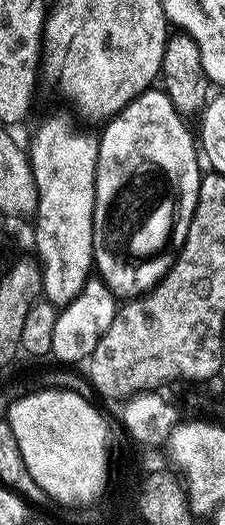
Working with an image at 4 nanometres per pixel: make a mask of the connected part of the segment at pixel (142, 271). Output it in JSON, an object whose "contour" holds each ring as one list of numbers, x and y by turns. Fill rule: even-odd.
{"contour":[[149,88,107,119,108,127,99,135,92,260,99,277,117,299,135,299,157,286,186,240,200,191,202,158,193,127,191,130,184,122,185,115,176,111,163,89]]}

